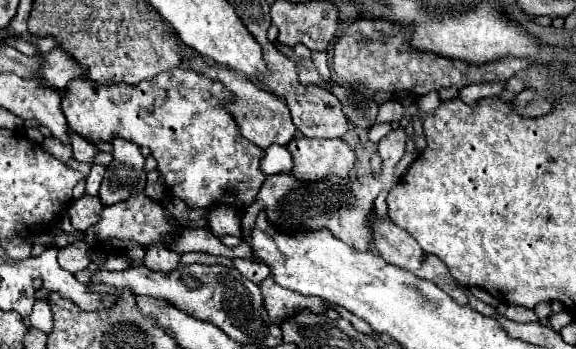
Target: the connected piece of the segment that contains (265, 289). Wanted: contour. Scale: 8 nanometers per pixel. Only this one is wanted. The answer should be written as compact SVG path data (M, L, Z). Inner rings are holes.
M272 274L260 282L260 290L262 290L264 308L270 316L270 322L274 322L274 324L282 324L284 320L288 320L290 316L294 316L302 310L310 310L314 314L324 314L330 308L330 304L322 298L302 296L302 294L290 292L286 288L274 284Z

